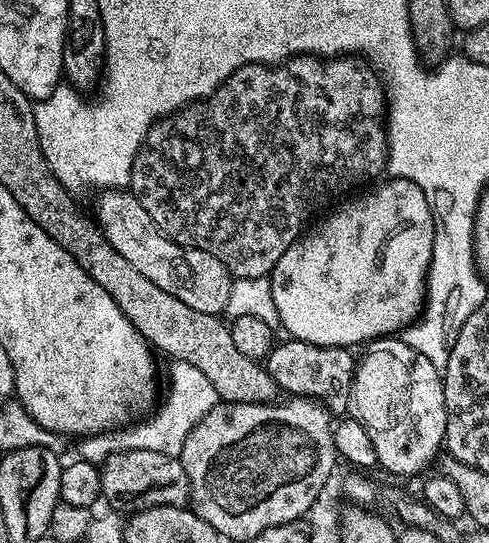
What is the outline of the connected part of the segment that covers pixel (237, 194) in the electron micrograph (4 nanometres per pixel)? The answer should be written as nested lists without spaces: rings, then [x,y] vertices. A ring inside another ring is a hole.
[[[299,54],[279,66],[260,63],[244,64],[241,68],[234,70],[228,75],[227,82],[221,83],[215,91],[209,93],[203,100],[194,100],[191,104],[184,105],[179,112],[173,112],[170,118],[161,119],[153,124],[152,129],[148,131],[148,138],[144,147],[138,150],[138,154],[132,163],[132,183],[130,185],[132,195],[138,198],[138,202],[142,202],[146,214],[150,214],[150,218],[157,228],[165,236],[170,237],[173,242],[179,244],[181,248],[195,250],[196,252],[209,252],[211,256],[218,258],[228,267],[228,271],[232,273],[233,277],[242,279],[267,277],[273,266],[278,262],[278,258],[282,258],[282,254],[286,254],[286,250],[300,236],[302,221],[310,218],[313,214],[319,213],[323,209],[320,207],[331,196],[336,196],[339,192],[348,192],[351,188],[362,183],[364,179],[385,171],[388,158],[386,128],[381,121],[379,124],[376,119],[379,116],[381,119],[386,112],[386,88],[378,75],[377,69],[372,64],[368,62],[355,64],[352,60],[355,59],[317,58],[312,54]],[[311,92],[321,100],[321,104],[316,108],[317,116],[300,117],[299,110],[291,109],[290,106],[295,100],[300,104],[306,103]]]

